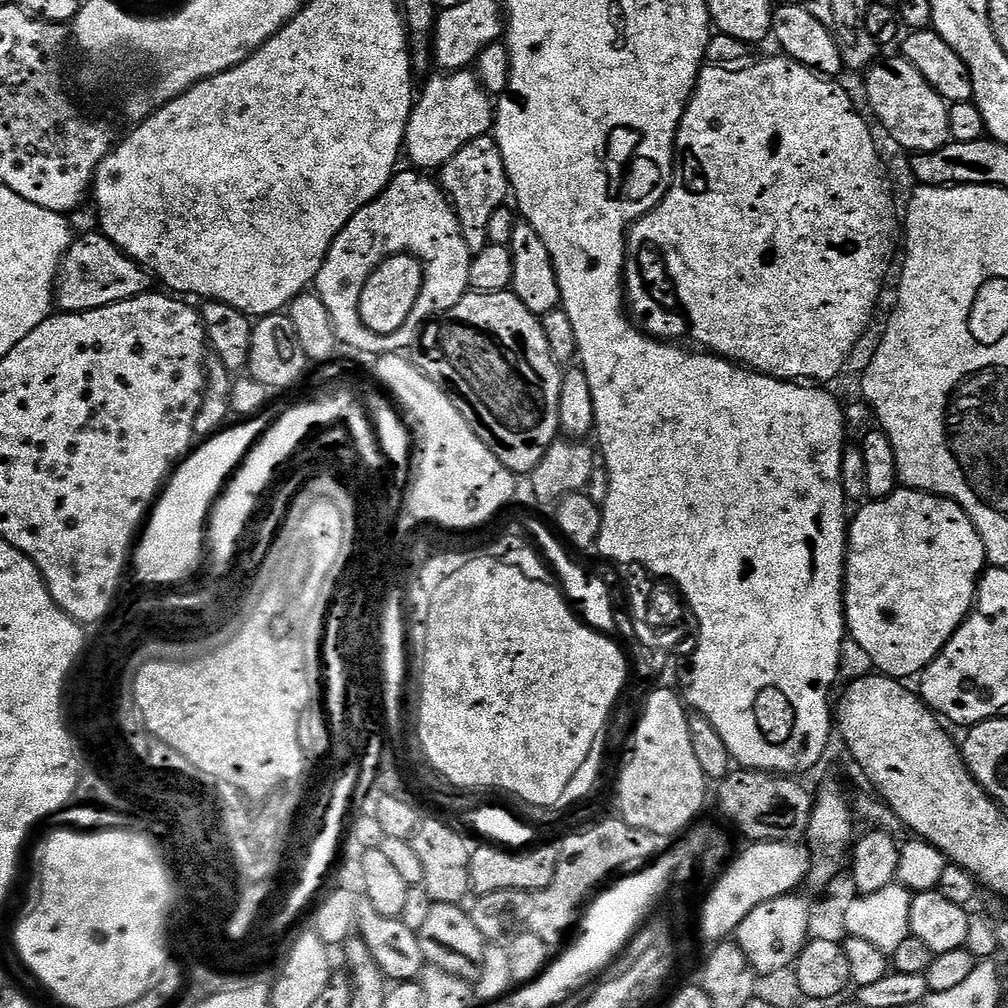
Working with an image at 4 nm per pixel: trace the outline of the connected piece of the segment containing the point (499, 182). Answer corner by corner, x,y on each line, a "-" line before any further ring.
487,135
462,146
462,150
458,150
458,154
454,154
454,158
450,158
450,162
446,162
444,167
439,169
438,180
448,199
452,201
456,215
460,217
464,237
469,242
487,241
490,214
496,208
505,207
507,200
504,199
509,199
510,196
502,150
495,139

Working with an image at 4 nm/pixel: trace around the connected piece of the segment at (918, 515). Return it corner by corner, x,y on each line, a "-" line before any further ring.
907,486
897,487
886,498
872,500
865,503
860,513
850,520
848,530
848,554
844,565
844,618
847,631
856,639
856,644
872,659
872,664
877,673
891,676
893,680
907,681
907,676
919,677
927,668
928,663
940,655
940,651
948,644
948,640
960,628
960,625
968,619
969,612
974,607
976,589
980,583
980,577
986,571
986,557
984,555
984,543
974,526
974,522
962,510
962,506
954,500
948,500
944,496
935,496
932,492
920,492
917,488

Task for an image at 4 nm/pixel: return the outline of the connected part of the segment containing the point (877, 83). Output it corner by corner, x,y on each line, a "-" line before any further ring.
906,59
884,60
867,69
868,104
880,124
912,154
927,154
950,142
949,103

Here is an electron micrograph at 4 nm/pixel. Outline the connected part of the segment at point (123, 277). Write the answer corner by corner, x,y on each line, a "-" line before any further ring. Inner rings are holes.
93,230
85,236
77,235
68,253
60,261
60,275
56,278
54,304
61,313
89,312
102,306
117,304
149,291
149,273
131,260
119,246
107,236

